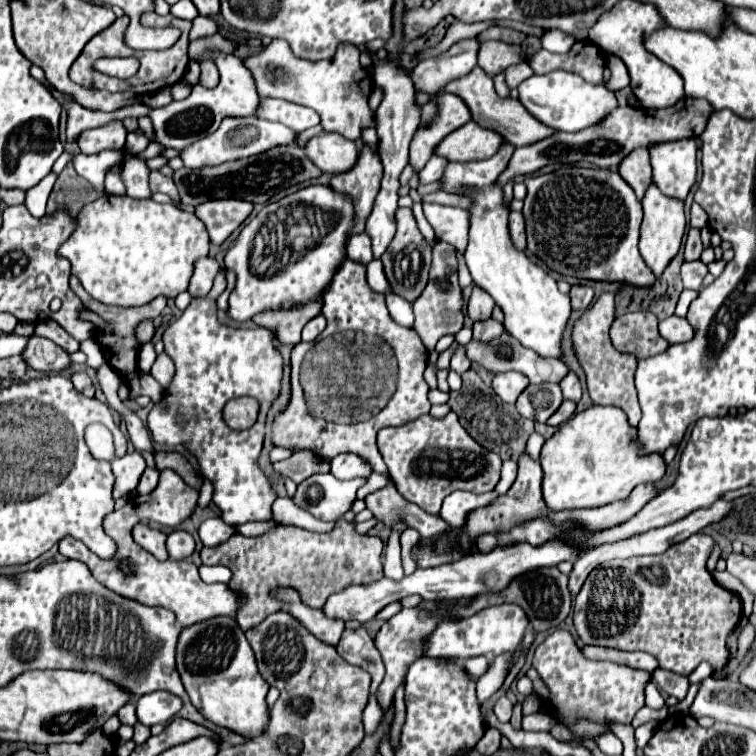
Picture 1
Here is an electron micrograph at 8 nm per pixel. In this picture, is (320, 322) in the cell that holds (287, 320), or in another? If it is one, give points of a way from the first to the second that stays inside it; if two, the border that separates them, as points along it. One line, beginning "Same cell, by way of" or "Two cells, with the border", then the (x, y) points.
Two cells, with the border (301, 340), (301, 332), (303, 331), (303, 328), (308, 324), (308, 321), (311, 321), (314, 317), (316, 317), (316, 315), (321, 314)

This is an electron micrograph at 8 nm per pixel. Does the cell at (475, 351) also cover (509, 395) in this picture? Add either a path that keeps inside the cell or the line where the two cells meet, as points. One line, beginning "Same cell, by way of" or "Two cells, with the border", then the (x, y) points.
Two cells, with the border (492, 375), (506, 371), (520, 371), (520, 373), (524, 373), (524, 375), (528, 377), (529, 384)

